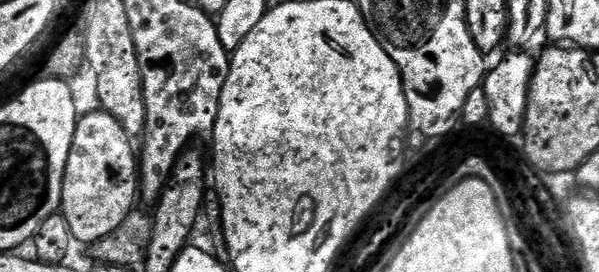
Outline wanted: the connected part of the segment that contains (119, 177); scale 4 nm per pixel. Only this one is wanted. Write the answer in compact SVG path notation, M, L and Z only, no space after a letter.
M103 111L88 113L79 118L74 131L74 143L70 147L70 159L66 163L66 175L62 183L60 212L70 223L73 242L89 247L104 239L121 226L122 221L137 208L138 203L138 153L133 138L128 137L122 124L113 115Z

